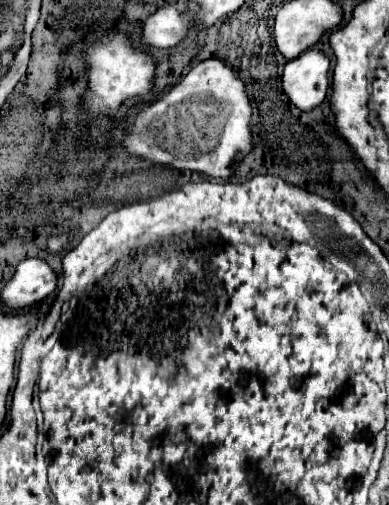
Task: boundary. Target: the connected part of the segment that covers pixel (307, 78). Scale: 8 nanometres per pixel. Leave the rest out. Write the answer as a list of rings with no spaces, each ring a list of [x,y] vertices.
[[[306,50],[300,58],[294,58],[284,66],[282,88],[284,88],[284,94],[290,98],[290,102],[296,108],[300,108],[302,112],[310,112],[326,98],[326,92],[328,92],[328,68],[330,68],[330,60],[318,50]]]

